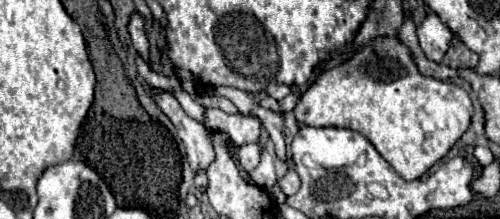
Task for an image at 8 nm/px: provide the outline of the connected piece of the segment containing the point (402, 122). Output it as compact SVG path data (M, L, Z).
M410 18L404 20L398 38L376 38L348 62L320 74L292 112L306 126L336 126L364 134L404 180L416 180L442 160L468 130L474 106L464 88L424 78L418 72L416 64L424 54Z

